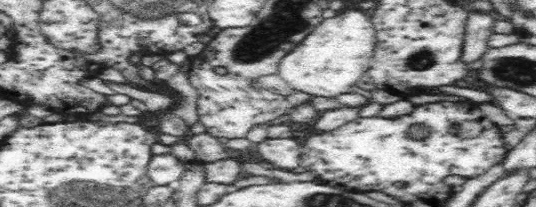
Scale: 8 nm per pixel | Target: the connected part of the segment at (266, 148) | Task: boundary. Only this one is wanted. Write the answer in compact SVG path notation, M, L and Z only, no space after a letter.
M270 138L251 146L265 160L283 170L293 170L299 166L301 146L293 138Z

